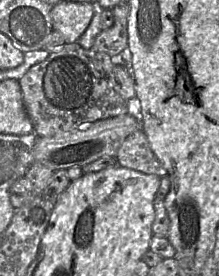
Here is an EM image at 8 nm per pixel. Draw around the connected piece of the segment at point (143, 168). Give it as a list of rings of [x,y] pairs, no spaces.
[[[142,130],[133,132],[125,139],[115,158],[120,167],[153,174],[160,178],[168,176],[167,170],[153,153]]]

